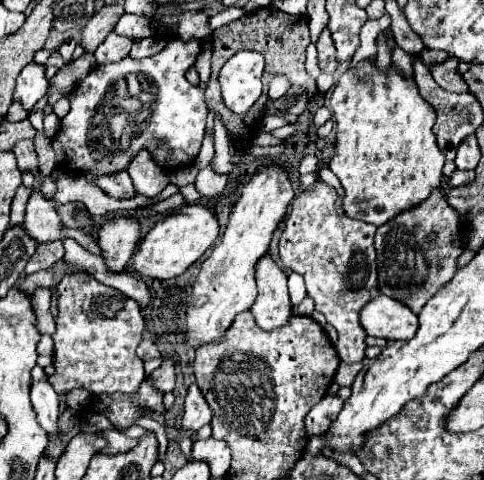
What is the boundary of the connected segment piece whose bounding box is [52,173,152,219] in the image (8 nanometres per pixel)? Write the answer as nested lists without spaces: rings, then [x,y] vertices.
[[[62,173],[56,181],[56,199],[58,205],[78,201],[82,203],[94,219],[102,219],[106,213],[124,213],[124,211],[136,210],[147,204],[151,204],[152,198],[136,194],[132,199],[116,201],[112,197],[106,197],[94,183],[90,183],[84,175],[78,173]]]

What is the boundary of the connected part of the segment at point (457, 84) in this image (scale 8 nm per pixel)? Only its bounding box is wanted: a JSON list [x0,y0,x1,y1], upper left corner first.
[430,59,468,93]

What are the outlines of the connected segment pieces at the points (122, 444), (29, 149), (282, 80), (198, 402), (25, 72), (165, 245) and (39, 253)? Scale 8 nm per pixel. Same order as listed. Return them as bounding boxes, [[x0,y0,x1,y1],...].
[[100,429,138,455],[12,141,38,177],[268,76,291,100],[182,385,212,431],[14,63,48,113],[132,205,218,279],[26,241,64,273]]

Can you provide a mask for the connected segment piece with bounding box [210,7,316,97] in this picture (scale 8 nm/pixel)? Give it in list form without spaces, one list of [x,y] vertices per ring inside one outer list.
[[[258,9],[254,13],[244,15],[242,19],[236,19],[212,33],[212,75],[210,81],[218,81],[218,71],[222,69],[224,61],[232,57],[232,53],[240,49],[254,49],[266,57],[266,69],[264,69],[264,83],[272,75],[286,75],[294,83],[304,83],[310,97],[314,91],[314,81],[304,69],[304,53],[310,45],[310,31],[308,31],[308,19],[304,15],[288,15],[278,9]]]

